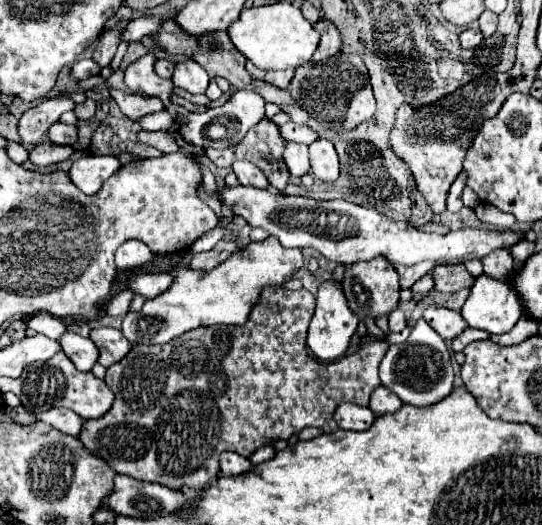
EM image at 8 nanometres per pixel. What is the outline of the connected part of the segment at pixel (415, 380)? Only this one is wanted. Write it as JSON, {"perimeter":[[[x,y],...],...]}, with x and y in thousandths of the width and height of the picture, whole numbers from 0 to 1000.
{"perimeter":[[[777,606],[744,655],[718,659],[699,697],[703,731],[729,747],[747,770],[795,773],[836,743],[836,697],[821,648]]]}

